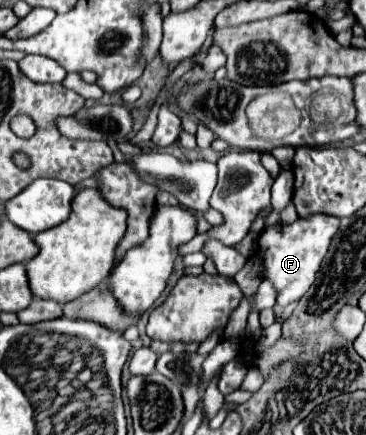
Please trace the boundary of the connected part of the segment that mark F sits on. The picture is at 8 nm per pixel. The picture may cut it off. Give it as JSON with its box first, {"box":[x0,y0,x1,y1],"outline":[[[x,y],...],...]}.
{"box":[256,215,338,307],"outline":[[[312,215],[310,219],[298,219],[292,225],[278,225],[270,227],[260,235],[260,243],[256,249],[256,255],[264,261],[264,275],[274,281],[276,291],[282,297],[282,307],[286,307],[292,301],[298,301],[306,289],[310,287],[322,257],[326,255],[330,247],[330,239],[338,231],[338,217],[330,215]]]}

